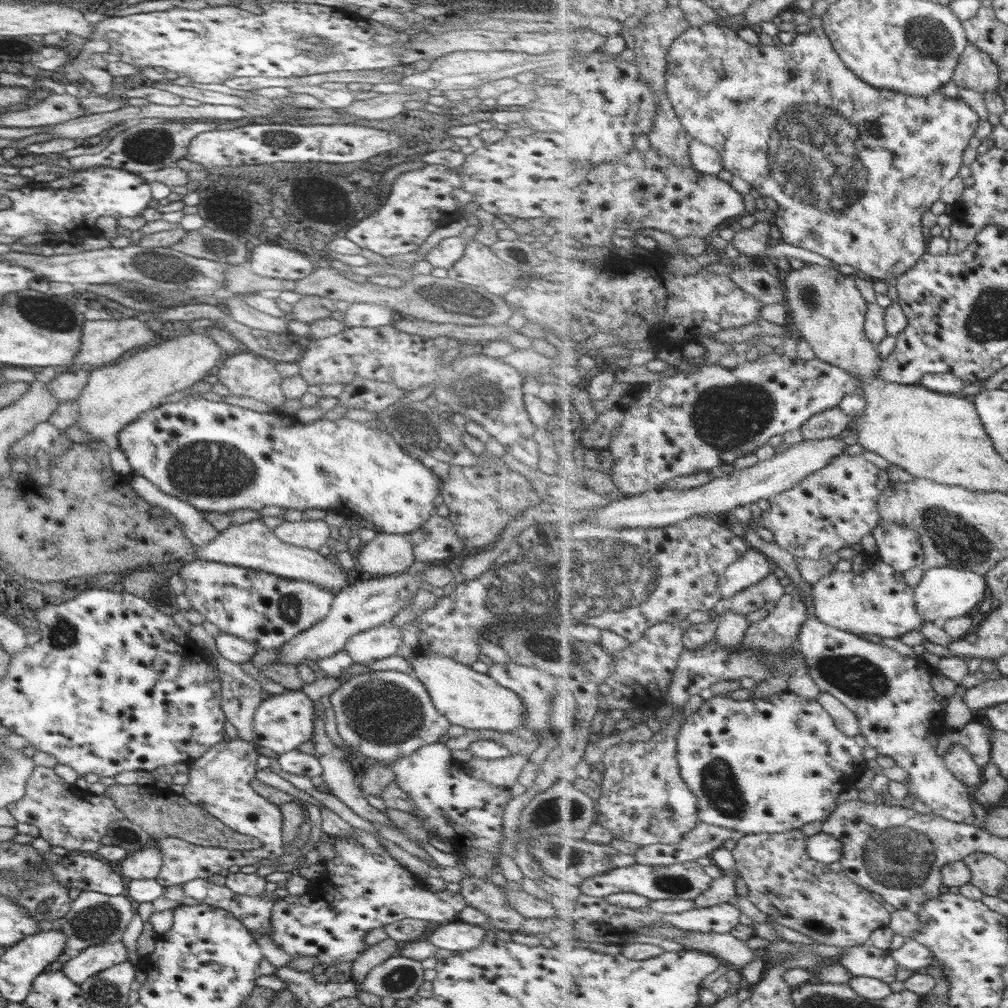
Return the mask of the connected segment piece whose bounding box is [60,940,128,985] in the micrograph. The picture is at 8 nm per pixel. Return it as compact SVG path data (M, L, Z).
M121 940L88 946L71 954L71 958L62 964L60 971L72 983L80 985L88 976L125 962L127 957L127 947Z

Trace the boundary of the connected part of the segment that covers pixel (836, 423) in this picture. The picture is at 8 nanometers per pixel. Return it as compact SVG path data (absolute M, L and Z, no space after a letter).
M833 407L826 411L814 414L801 428L803 440L815 440L831 437L841 437L852 425L853 418L847 414L843 414L839 407Z

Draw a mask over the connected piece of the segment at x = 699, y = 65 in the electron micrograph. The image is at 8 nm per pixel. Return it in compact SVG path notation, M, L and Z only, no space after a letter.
M712 22L711 24L706 24L703 27L700 26L699 28L690 26L681 36L679 36L679 38L675 39L673 46L669 49L667 62L666 91L668 98L671 104L673 104L673 108L675 108L675 112L679 120L681 120L681 124L683 124L683 127L687 130L688 135L717 150L717 152L719 152L723 157L723 168L733 176L743 179L743 181L751 185L752 188L756 189L761 196L770 196L775 199L779 207L775 212L776 221L774 224L782 230L782 241L789 245L793 245L794 247L801 247L808 251L812 251L813 253L830 259L836 264L848 264L849 266L853 266L853 268L857 269L857 273L872 281L879 280L884 282L894 281L898 276L905 274L910 270L910 268L913 268L915 264L918 263L919 259L929 253L929 242L927 241L927 238L925 238L925 234L923 234L923 222L921 222L921 218L923 218L923 214L925 214L925 212L929 212L929 210L931 210L931 206L933 206L933 204L938 202L938 200L941 200L941 190L943 190L943 187L947 186L947 184L949 184L949 182L959 174L959 170L961 170L961 166L963 166L963 152L970 147L970 140L972 139L972 136L974 136L975 132L977 132L977 128L979 128L979 120L981 120L979 114L975 112L974 109L971 109L971 106L966 104L966 101L961 100L960 97L945 98L945 96L940 92L934 93L927 98L925 96L915 97L905 95L902 92L875 88L874 86L867 84L867 81L863 80L862 77L857 76L845 64L845 62L843 62L840 54L834 49L834 44L831 42L830 37L827 36L827 33L822 29L820 31L812 30L805 34L795 34L795 42L793 42L793 44L763 46L762 44L754 45L743 40L743 37L738 35L738 31L733 32L733 30L730 30L725 24L715 24Z

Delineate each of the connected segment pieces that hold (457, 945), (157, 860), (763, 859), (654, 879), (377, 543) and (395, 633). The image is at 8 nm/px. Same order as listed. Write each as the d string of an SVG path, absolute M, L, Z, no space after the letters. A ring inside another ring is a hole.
M459 921L443 923L427 937L433 946L451 950L451 952L465 952L479 948L484 937L485 928L461 923Z
M157 846L147 847L128 854L121 863L121 876L131 880L151 880L161 870L161 851Z
M800 829L739 836L731 852L735 858L735 870L747 886L747 898L773 922L792 928L819 943L840 948L867 943L873 932L891 922L891 914L870 890L855 884L845 873L833 872L829 866L811 858L807 852L808 838Z
M685 861L672 866L646 866L644 864L634 864L627 868L618 868L611 870L609 874L593 876L591 879L585 879L579 890L581 894L593 897L611 896L619 892L629 892L647 896L651 900L665 900L684 898L685 900L694 900L701 896L714 882L714 879L705 874L703 866L696 861Z
M377 532L373 540L360 545L357 564L361 566L362 577L383 577L385 575L403 573L403 570L411 565L413 560L411 543L404 535Z
M385 623L349 637L344 647L354 664L367 665L373 661L396 655L401 644L399 627Z

